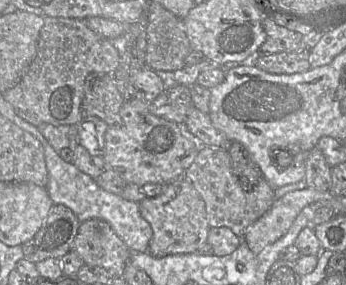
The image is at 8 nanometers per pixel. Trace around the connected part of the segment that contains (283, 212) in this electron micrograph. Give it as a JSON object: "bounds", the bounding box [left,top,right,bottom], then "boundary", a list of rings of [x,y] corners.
{"bounds":[243,187,329,254],"boundary":[[[311,187],[286,193],[275,200],[271,208],[247,229],[243,241],[253,253],[258,254],[288,232],[305,206],[328,203],[328,195],[329,192]]]}

